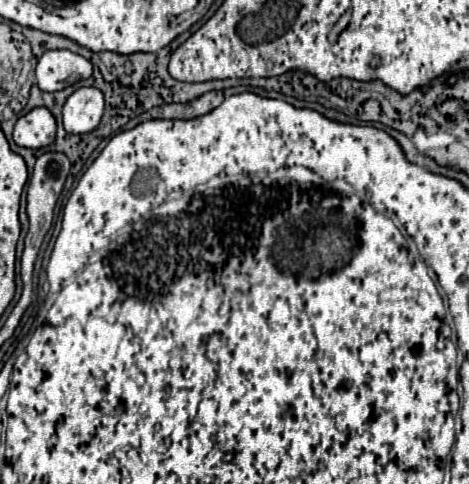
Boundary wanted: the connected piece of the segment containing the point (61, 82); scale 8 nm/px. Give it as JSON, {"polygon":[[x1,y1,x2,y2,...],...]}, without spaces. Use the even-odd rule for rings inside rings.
{"polygon":[[48,50,40,56,36,66,38,86,46,92,62,90,88,76,92,76,90,60,70,50]]}

